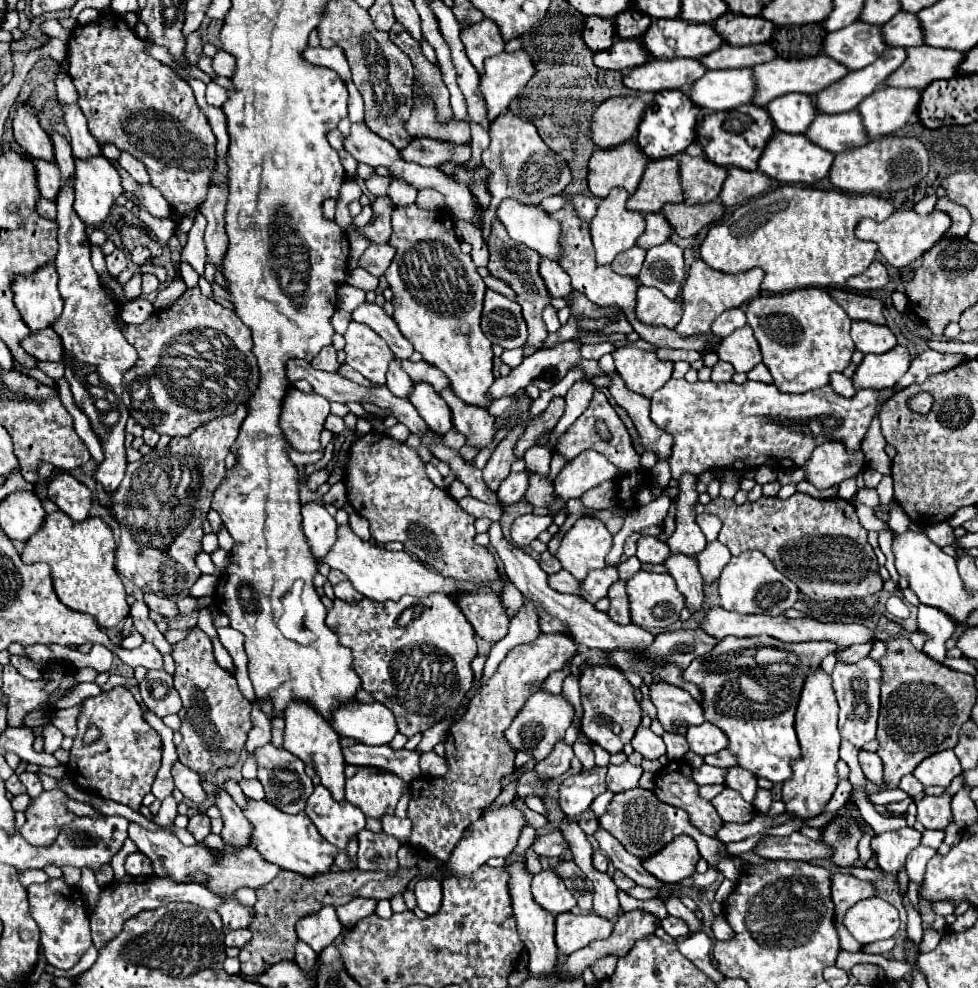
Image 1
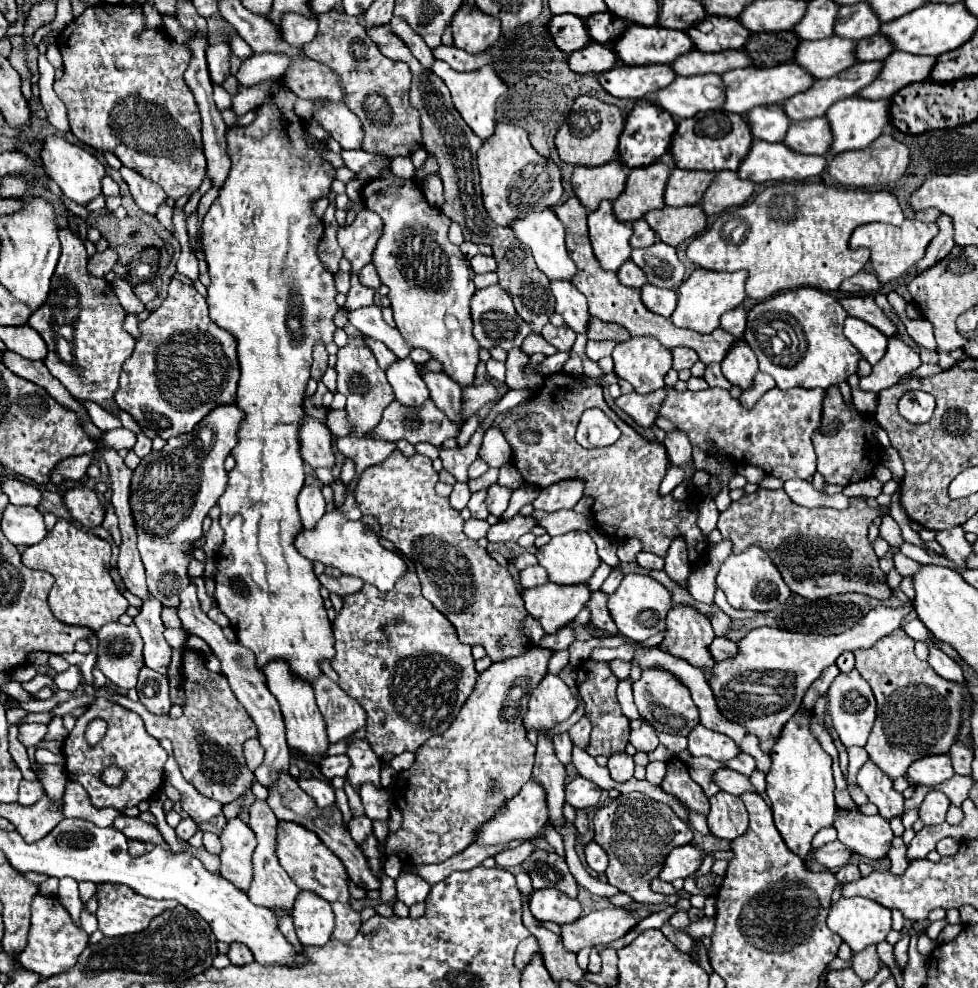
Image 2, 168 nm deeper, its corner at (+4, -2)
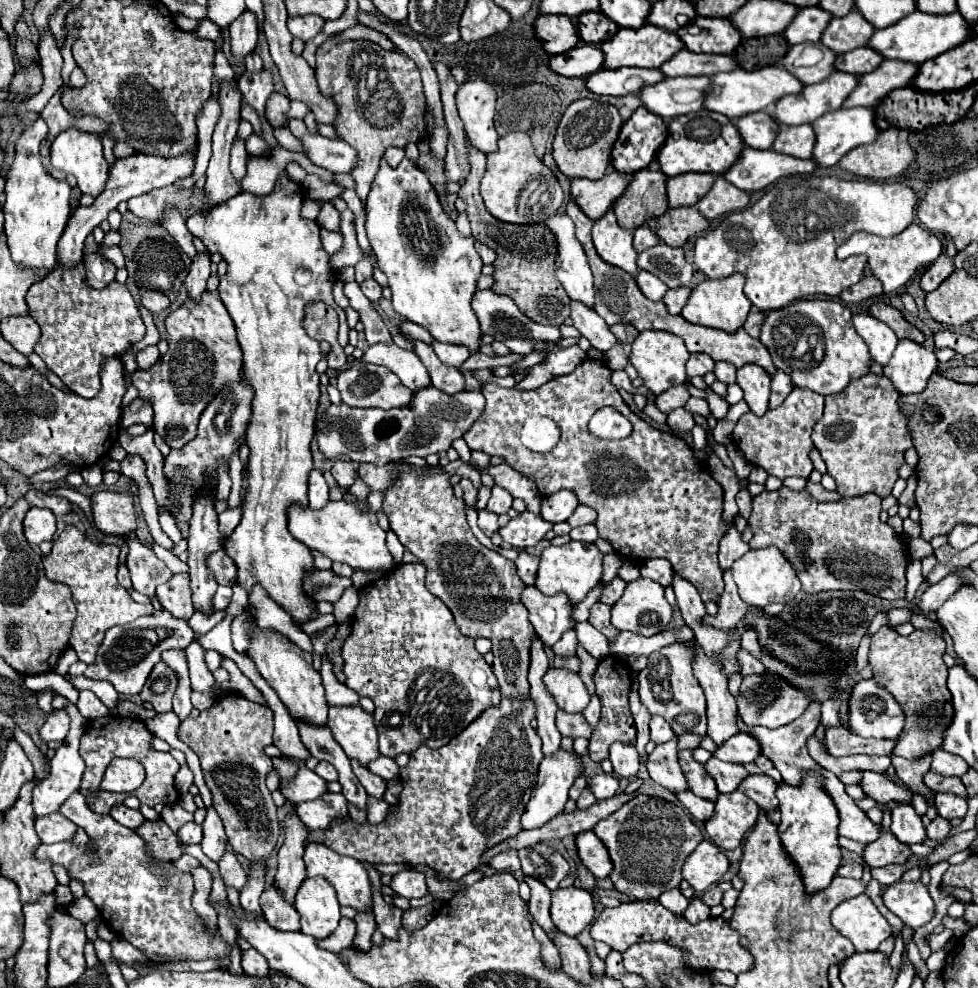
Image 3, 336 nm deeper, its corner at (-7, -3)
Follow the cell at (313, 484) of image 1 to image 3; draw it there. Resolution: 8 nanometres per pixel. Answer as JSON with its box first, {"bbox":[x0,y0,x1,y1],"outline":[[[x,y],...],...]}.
{"bbox":[337,364,413,408],"outline":[[[357,364],[339,374],[337,390],[341,402],[355,408],[397,408],[409,404],[413,392],[385,366]]]}

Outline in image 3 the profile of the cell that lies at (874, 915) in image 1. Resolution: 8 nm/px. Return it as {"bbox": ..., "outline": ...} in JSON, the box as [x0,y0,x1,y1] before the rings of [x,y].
{"bbox":[831,894,893,952],"outline":[[[867,894],[841,902],[831,912],[831,924],[853,942],[857,952],[877,950],[877,946],[893,934],[889,922]]]}

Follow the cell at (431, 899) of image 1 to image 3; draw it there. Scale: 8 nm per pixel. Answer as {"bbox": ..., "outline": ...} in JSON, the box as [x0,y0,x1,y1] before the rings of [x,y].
{"bbox":[391,868,427,898],"outline":[[[407,868],[403,872],[393,874],[391,878],[391,890],[403,898],[423,898],[427,894],[427,882],[425,874],[417,872],[413,868]]]}

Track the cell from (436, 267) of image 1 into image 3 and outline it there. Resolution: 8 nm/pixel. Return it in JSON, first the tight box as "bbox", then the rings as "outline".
{"bbox":[365,156,483,354],"outline":[[[383,156],[379,172],[371,184],[365,210],[367,238],[373,246],[373,252],[377,254],[379,268],[387,274],[389,288],[393,292],[393,308],[407,320],[427,328],[435,340],[449,344],[465,344],[471,348],[471,354],[479,352],[479,322],[471,308],[471,298],[477,290],[475,284],[481,276],[483,262],[473,246],[475,238],[463,236],[457,230],[455,222],[443,212],[425,172],[421,172],[409,158],[403,158],[397,168],[391,168]]]}

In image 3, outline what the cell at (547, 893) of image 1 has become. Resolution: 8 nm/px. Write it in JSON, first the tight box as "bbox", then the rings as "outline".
{"bbox":[551,888,595,936],"outline":[[[557,888],[551,892],[551,918],[557,930],[567,936],[579,936],[591,920],[593,920],[593,906],[595,900],[587,890],[581,888]]]}

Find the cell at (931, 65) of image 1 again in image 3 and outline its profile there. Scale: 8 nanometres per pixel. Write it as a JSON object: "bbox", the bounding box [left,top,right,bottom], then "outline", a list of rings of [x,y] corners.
{"bbox":[843,60,917,108],"outline":[[[883,60],[883,64],[879,64],[873,72],[861,74],[861,84],[857,84],[857,92],[853,92],[849,100],[845,100],[843,108],[853,108],[853,106],[873,108],[891,90],[909,86],[915,74],[917,74],[915,64],[899,60]]]}

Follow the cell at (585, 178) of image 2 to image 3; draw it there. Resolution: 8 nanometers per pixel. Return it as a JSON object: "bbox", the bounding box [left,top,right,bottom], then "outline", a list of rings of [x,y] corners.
{"bbox":[571,170,629,220],"outline":[[[609,170],[601,180],[573,178],[571,180],[571,196],[577,206],[591,220],[599,220],[611,204],[625,192],[629,186],[629,178],[617,170]]]}

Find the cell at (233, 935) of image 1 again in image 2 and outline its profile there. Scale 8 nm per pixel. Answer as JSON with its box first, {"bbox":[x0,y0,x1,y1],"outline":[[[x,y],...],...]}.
{"bbox":[228,943,254,965],"outline":[[[230,943],[228,959],[232,965],[246,965],[254,961],[254,957],[250,955],[250,949],[244,943]]]}

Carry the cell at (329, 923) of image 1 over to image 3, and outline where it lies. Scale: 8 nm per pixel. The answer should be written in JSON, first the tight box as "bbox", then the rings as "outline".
{"bbox":[295,878,339,938],"outline":[[[307,878],[297,896],[295,908],[301,916],[301,932],[313,938],[327,938],[339,924],[339,902],[333,886],[323,878]]]}

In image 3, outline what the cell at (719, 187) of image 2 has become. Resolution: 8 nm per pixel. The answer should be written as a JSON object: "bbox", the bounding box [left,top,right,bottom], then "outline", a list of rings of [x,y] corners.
{"bbox":[695,176,749,220],"outline":[[[717,176],[713,188],[695,204],[695,208],[707,218],[715,220],[727,212],[743,210],[749,204],[749,194],[735,188],[731,182]]]}

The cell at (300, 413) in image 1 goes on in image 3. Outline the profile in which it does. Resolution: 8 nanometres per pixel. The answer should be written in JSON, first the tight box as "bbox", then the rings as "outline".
{"bbox":[331,460,359,490],"outline":[[[337,460],[331,468],[333,472],[333,478],[335,482],[343,488],[343,490],[349,490],[349,486],[359,478],[359,472],[353,468],[353,464],[349,460]]]}

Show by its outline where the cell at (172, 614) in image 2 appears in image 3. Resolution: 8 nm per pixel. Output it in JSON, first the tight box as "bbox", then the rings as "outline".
{"bbox":[85,612,193,696],"outline":[[[155,612],[151,616],[141,616],[133,624],[113,626],[107,630],[103,644],[97,650],[97,658],[87,666],[85,678],[107,680],[123,696],[139,694],[149,672],[159,662],[163,650],[179,648],[185,650],[193,642],[193,630],[185,620],[175,620],[169,612]]]}

